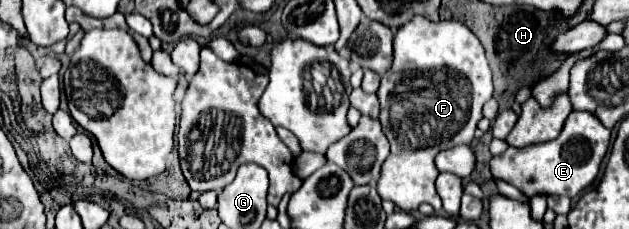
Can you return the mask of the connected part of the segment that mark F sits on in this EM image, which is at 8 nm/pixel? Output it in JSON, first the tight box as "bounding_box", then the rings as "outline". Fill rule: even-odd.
{"bounding_box":[377,16,493,212],"outline":[[[415,16],[411,22],[399,28],[393,40],[395,48],[395,66],[383,74],[379,86],[379,102],[381,114],[379,120],[383,124],[383,132],[391,142],[391,154],[387,156],[381,178],[377,182],[377,192],[383,200],[395,202],[401,210],[413,212],[419,204],[427,202],[441,212],[441,198],[435,192],[435,180],[439,170],[435,168],[437,152],[445,148],[453,148],[457,144],[471,144],[473,134],[477,130],[479,120],[483,118],[483,104],[493,96],[493,82],[491,82],[491,68],[485,58],[485,50],[477,36],[457,20],[441,20],[431,22],[423,16]],[[411,82],[429,82],[427,88],[415,88]]]}

